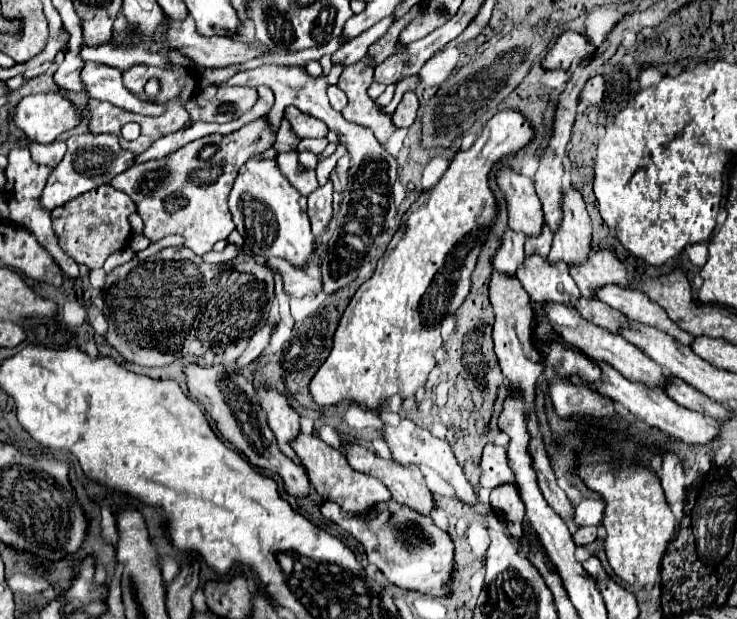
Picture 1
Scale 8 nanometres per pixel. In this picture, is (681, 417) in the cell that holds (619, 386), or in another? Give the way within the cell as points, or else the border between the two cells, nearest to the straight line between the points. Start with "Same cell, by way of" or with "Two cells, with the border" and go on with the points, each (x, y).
Same cell, by way of (664, 411)

